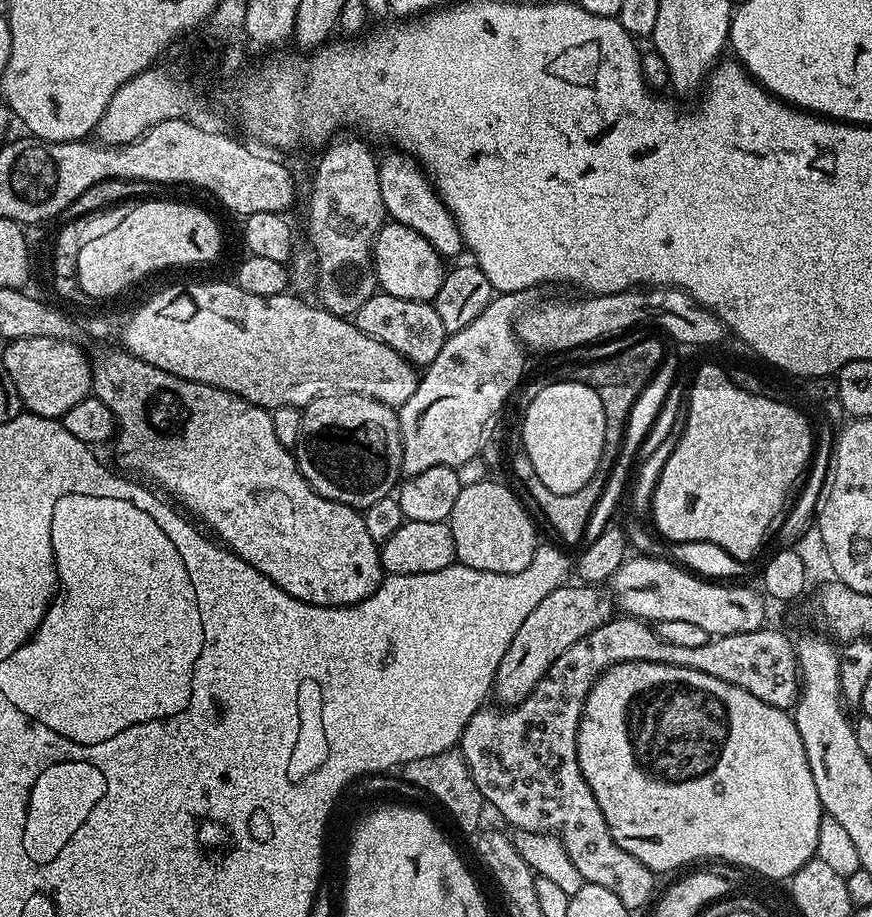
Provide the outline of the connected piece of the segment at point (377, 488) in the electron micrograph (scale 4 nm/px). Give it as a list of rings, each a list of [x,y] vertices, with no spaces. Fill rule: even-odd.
[[[334,392],[330,396],[320,396],[304,405],[301,411],[301,433],[298,434],[294,455],[296,467],[319,496],[357,510],[368,509],[379,499],[393,495],[402,480],[402,438],[397,409],[378,402],[372,396],[363,396],[361,392]]]

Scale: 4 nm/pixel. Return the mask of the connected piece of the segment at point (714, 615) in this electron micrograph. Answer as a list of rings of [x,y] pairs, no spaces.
[[[633,555],[618,566],[617,572],[611,576],[610,586],[610,595],[619,611],[645,622],[691,622],[702,626],[712,638],[757,632],[766,624],[765,597],[759,591],[728,588],[732,586],[701,578],[669,559]]]

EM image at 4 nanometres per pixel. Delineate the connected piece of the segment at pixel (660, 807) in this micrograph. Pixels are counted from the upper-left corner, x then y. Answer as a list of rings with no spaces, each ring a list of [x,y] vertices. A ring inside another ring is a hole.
[[[645,660],[613,664],[588,691],[584,713],[580,716],[576,753],[580,773],[584,775],[584,781],[590,786],[606,818],[606,826],[610,826],[614,842],[622,846],[626,854],[634,854],[638,862],[654,873],[672,872],[691,860],[708,860],[713,856],[716,860],[728,860],[727,863],[732,866],[736,863],[752,864],[752,868],[760,868],[760,872],[771,870],[772,876],[786,876],[793,873],[792,868],[799,870],[807,860],[817,855],[819,826],[826,813],[820,806],[818,786],[814,786],[814,774],[810,774],[810,762],[806,758],[795,719],[785,709],[770,706],[762,702],[762,698],[754,698],[754,694],[742,690],[742,686],[722,682],[722,678],[714,678],[714,674]]]

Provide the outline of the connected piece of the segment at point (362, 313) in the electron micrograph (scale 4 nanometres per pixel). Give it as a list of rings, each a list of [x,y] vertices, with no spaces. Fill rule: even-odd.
[[[381,291],[362,302],[354,317],[354,323],[358,330],[362,330],[362,334],[370,334],[370,338],[390,346],[390,350],[398,350],[398,354],[404,356],[413,366],[427,366],[434,362],[434,358],[438,358],[438,350],[442,350],[450,335],[442,326],[442,318],[438,318],[435,303],[394,298]]]

